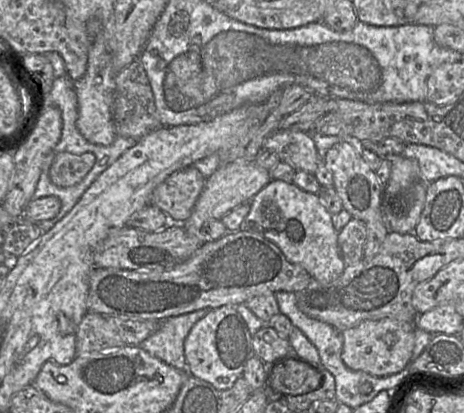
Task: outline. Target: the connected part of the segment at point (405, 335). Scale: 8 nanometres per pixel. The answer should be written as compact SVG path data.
M392 318L366 320L342 332L341 359L353 371L374 377L388 377L401 372L411 359L414 349L414 325Z

